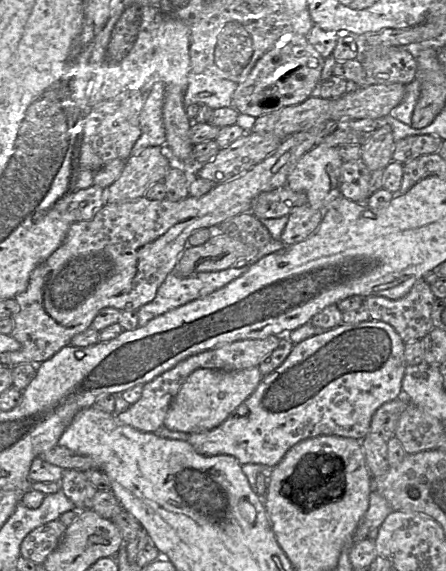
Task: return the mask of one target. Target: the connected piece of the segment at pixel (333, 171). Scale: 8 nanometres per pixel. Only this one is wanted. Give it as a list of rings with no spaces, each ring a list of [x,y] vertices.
[[[315,145],[296,163],[286,185],[307,195],[307,205],[324,210],[340,193],[340,172],[344,162],[337,147]]]

